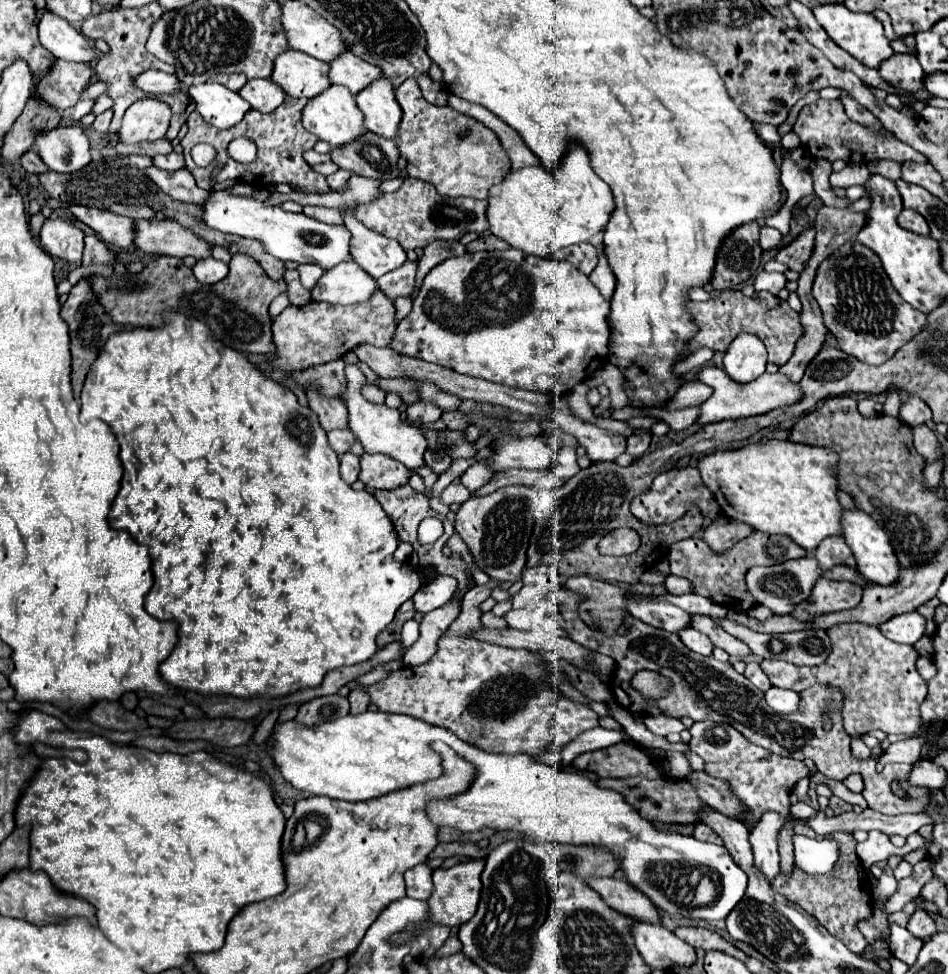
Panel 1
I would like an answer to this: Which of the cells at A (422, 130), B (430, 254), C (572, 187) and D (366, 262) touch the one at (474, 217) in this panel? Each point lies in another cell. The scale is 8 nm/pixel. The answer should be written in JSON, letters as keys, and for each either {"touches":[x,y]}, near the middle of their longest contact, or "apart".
{"A":{"touches":[444,195]},"B":{"touches":[442,240]},"C":{"touches":[486,217]},"D":{"touches":[379,233]}}

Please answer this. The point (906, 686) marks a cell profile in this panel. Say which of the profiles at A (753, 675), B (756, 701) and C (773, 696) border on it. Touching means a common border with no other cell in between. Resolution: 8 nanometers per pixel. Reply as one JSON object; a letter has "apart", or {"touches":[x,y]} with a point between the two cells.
{"A":{"touches":[765,674]},"B":{"touches":[842,701]},"C":{"touches":[785,688]}}

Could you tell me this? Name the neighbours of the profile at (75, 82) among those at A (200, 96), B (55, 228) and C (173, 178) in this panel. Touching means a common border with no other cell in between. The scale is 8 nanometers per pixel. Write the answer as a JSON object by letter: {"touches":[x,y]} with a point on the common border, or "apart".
{"A":"apart","B":"apart","C":"apart"}

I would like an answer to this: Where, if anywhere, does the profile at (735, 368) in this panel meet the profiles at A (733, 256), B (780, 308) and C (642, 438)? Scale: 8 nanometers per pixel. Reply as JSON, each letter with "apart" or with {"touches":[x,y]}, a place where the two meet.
{"A":"apart","B":{"touches":[753,335]},"C":"apart"}

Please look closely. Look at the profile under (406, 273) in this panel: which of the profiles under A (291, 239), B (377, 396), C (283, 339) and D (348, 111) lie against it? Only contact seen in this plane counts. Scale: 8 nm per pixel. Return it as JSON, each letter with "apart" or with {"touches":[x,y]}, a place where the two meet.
{"A":"apart","B":"apart","C":{"touches":[385,294]},"D":"apart"}

